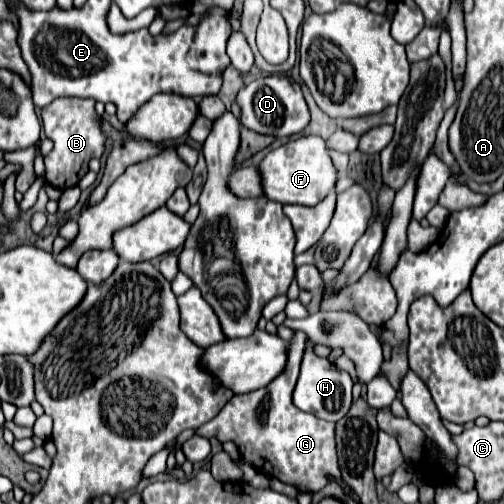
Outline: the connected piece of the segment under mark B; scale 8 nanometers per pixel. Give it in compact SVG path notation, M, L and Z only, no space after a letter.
M58 98L50 106L42 108L44 132L54 140L54 148L44 156L46 180L58 190L72 188L88 172L88 162L100 158L106 148L106 136L100 128L100 116L94 110L94 100L90 98Z

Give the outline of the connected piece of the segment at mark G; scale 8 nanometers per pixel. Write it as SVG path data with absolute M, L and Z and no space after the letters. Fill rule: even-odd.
M296 330L292 340L288 342L286 368L280 372L280 376L276 376L264 388L258 388L242 396L232 396L232 400L226 402L218 416L200 426L196 434L204 438L216 436L220 442L232 440L246 460L260 460L258 470L262 470L264 474L274 476L300 490L318 492L326 486L328 476L340 478L340 470L334 444L334 424L316 418L314 414L304 414L292 404L292 390L298 380L298 370L306 350L306 342L308 336Z

